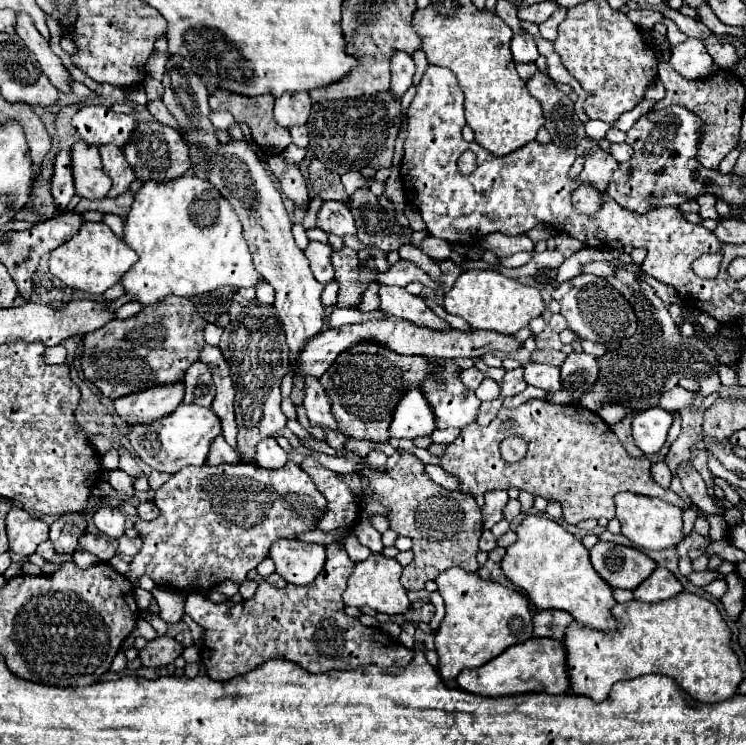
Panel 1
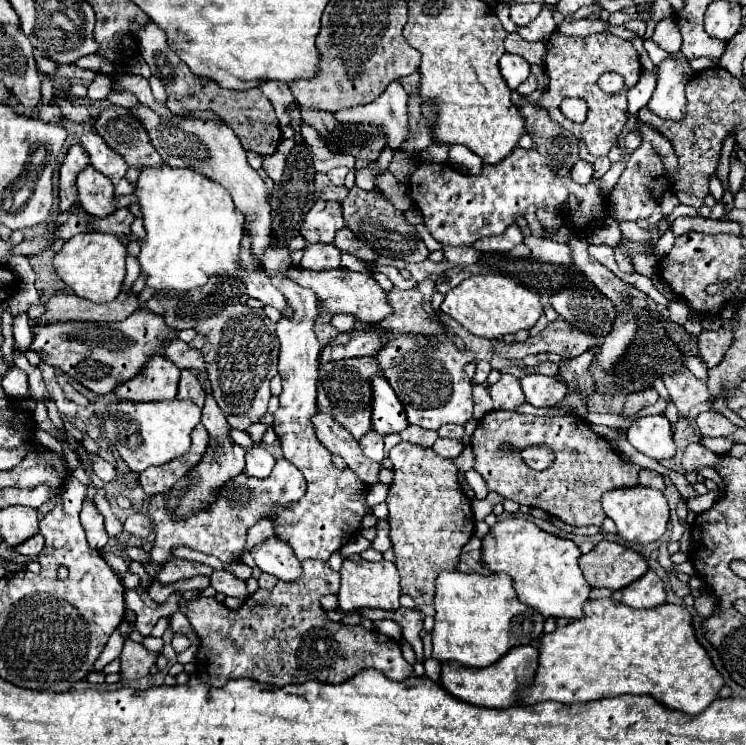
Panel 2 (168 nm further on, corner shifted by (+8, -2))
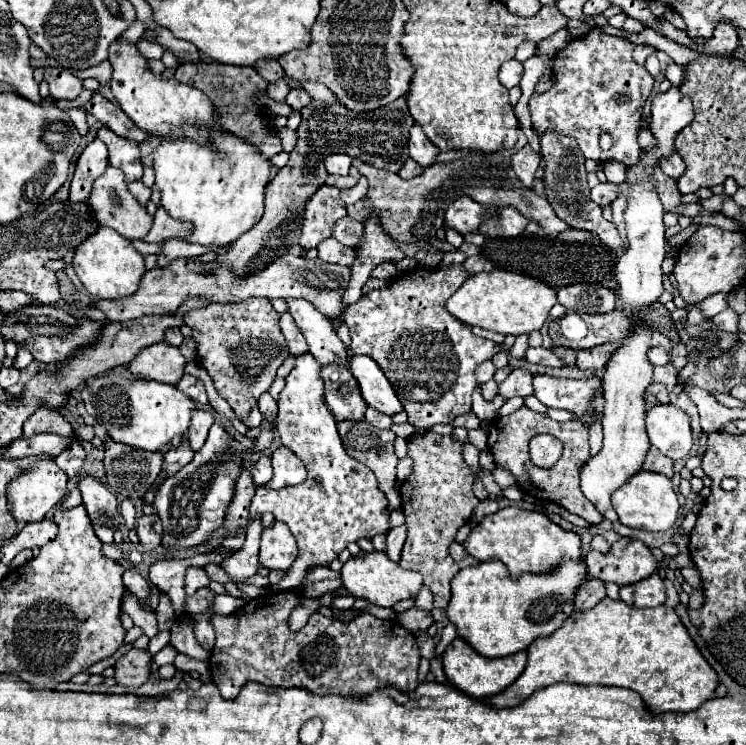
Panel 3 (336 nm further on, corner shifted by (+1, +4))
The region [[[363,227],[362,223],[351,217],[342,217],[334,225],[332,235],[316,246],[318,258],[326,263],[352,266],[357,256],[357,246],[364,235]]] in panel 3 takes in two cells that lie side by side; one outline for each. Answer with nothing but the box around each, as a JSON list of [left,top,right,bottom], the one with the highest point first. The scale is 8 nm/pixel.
[[332,217,364,248],[316,236,357,266]]

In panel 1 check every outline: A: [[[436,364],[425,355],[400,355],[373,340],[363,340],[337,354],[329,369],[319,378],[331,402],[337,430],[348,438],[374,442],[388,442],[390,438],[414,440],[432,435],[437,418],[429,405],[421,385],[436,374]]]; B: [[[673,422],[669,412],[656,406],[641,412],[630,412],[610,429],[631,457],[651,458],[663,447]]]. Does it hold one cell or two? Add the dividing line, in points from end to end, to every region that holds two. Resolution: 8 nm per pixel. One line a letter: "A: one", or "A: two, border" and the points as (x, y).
A: two, border (419, 388), (412, 387), (396, 406), (392, 414), (391, 423), (388, 426), (390, 437)
B: two, border (634, 413), (630, 423), (631, 438), (643, 455)

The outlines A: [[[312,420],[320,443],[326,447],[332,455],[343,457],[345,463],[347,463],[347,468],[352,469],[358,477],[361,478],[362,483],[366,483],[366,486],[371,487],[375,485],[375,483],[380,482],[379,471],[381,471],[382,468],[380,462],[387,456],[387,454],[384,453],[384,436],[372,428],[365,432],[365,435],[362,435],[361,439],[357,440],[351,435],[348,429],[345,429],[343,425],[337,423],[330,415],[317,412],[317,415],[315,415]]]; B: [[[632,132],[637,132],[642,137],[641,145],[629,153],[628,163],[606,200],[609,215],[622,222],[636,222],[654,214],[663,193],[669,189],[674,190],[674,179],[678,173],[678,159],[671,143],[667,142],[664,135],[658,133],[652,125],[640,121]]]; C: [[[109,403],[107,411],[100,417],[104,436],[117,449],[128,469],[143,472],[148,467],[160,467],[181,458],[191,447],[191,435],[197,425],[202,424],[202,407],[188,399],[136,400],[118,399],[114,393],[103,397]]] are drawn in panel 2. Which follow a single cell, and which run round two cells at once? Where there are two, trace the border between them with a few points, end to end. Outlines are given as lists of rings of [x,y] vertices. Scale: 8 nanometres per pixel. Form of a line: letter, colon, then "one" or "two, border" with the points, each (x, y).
A: two, border (358, 440), (362, 452), (369, 458), (379, 462)
B: one
C: one

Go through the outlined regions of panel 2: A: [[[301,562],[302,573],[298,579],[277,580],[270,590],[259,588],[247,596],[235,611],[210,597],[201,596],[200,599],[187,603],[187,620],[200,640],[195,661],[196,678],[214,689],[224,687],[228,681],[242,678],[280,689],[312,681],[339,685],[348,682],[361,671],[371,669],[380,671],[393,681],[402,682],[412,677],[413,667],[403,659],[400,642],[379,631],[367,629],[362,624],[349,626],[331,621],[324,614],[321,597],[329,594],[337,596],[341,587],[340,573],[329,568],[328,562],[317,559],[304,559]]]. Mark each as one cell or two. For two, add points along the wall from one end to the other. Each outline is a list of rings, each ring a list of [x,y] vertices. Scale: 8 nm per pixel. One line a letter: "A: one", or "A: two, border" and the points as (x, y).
A: one

